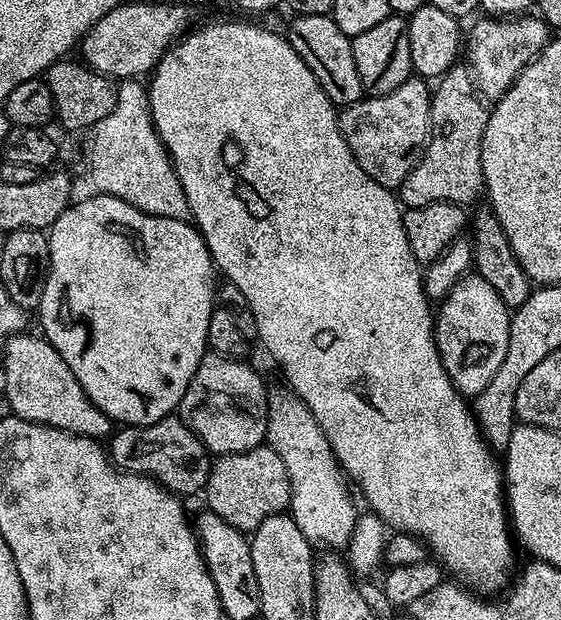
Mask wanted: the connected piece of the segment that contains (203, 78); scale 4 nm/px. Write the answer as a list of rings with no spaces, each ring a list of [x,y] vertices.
[[[213,20],[202,28],[196,28],[182,36],[165,53],[148,77],[147,87],[151,118],[169,152],[175,174],[182,183],[192,223],[200,239],[205,241],[207,255],[228,283],[239,286],[255,318],[256,339],[261,340],[270,358],[281,367],[286,380],[284,383],[303,401],[307,410],[315,414],[315,422],[319,422],[327,442],[331,442],[331,450],[342,472],[354,485],[357,483],[361,487],[369,503],[368,511],[384,520],[390,529],[409,533],[424,541],[432,555],[443,565],[444,571],[454,572],[458,581],[466,582],[478,591],[485,590],[487,594],[498,593],[495,591],[503,584],[505,568],[513,564],[513,544],[515,548],[511,520],[507,515],[503,468],[493,448],[481,434],[470,401],[453,385],[437,353],[435,316],[431,308],[429,312],[431,301],[425,294],[423,272],[415,254],[411,254],[407,230],[403,230],[403,208],[398,197],[375,182],[375,178],[368,176],[363,166],[359,166],[355,154],[351,154],[351,146],[347,146],[341,133],[337,121],[338,109],[327,98],[323,86],[319,86],[315,74],[307,70],[307,62],[295,54],[282,33],[280,36],[269,28],[248,24],[245,20]]]

